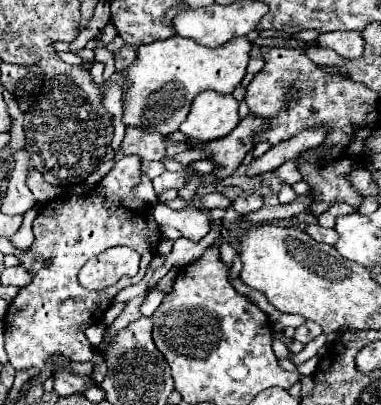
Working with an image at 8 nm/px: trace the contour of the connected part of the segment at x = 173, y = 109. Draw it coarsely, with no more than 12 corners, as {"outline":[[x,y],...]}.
{"outline":[[177,34],[123,70],[123,124],[167,136],[199,92],[231,94],[245,36],[219,48]]}

